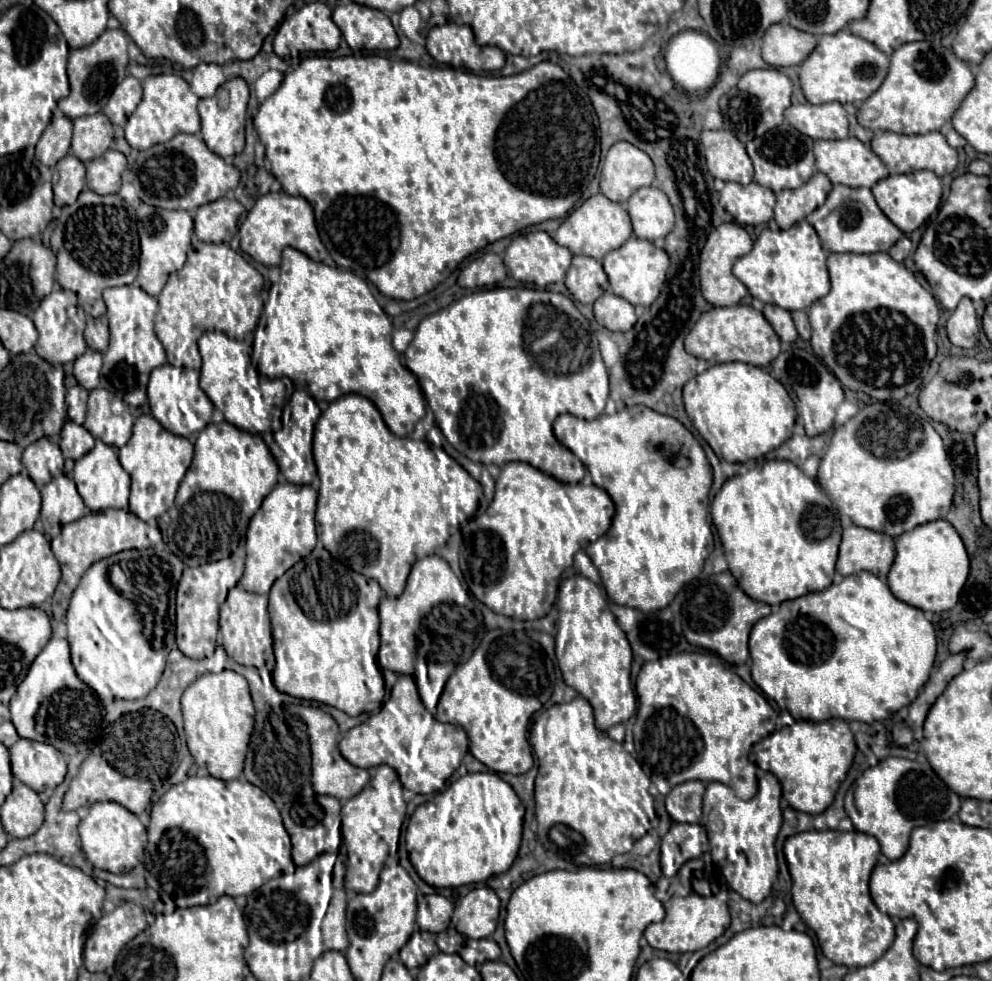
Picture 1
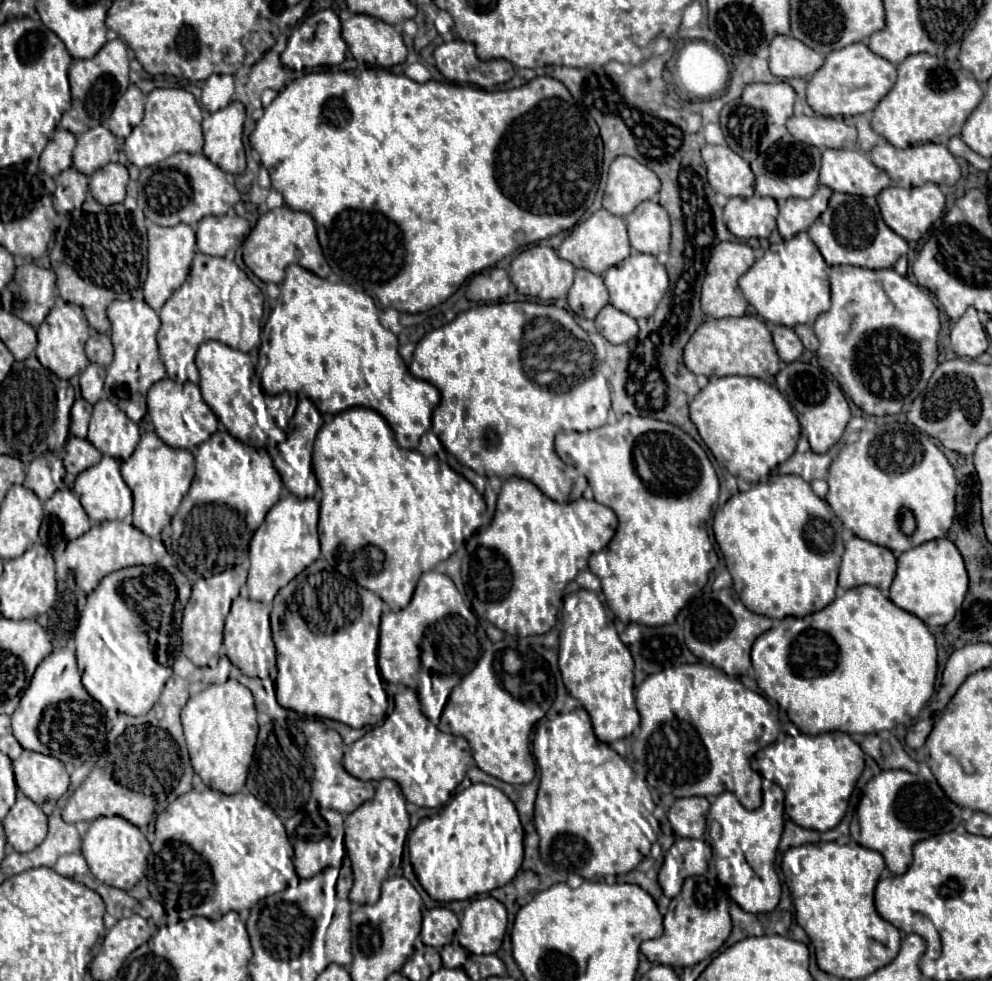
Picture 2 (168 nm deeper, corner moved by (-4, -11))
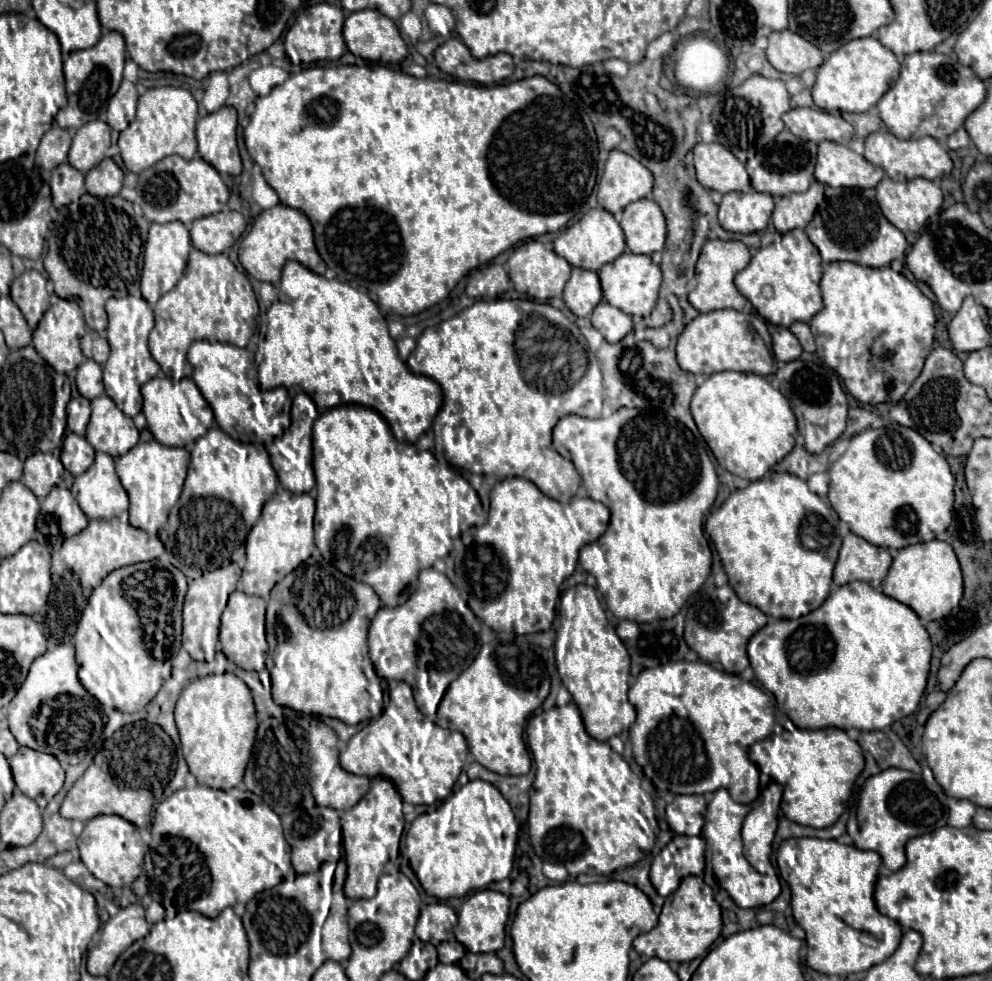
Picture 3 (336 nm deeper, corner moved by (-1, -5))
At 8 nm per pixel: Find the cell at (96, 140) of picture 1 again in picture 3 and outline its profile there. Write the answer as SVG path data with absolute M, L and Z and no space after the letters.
M88 122L88 126L82 126L74 134L68 162L80 172L88 172L92 166L98 166L102 162L108 148L110 126L106 122Z

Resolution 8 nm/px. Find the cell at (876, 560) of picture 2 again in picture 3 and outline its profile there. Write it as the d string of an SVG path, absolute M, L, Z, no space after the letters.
M850 532L839 550L838 562L834 568L834 584L842 586L854 580L864 580L878 590L888 574L890 564L892 556L886 548L874 546Z

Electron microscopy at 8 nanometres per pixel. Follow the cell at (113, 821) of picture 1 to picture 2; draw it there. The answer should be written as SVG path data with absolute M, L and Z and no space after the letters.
M103 816L89 824L89 830L83 838L81 854L87 860L87 866L91 874L109 886L131 890L143 876L147 868L147 856L151 852L151 846L147 838L141 834L139 828L135 828L131 822L123 820L121 816Z

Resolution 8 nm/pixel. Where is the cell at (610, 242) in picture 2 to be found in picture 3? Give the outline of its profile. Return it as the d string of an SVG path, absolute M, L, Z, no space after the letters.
M592 208L584 218L580 218L576 224L566 228L556 240L554 240L554 252L566 258L572 266L586 268L586 270L598 270L600 266L612 262L626 250L624 232L618 224L618 220L604 208Z

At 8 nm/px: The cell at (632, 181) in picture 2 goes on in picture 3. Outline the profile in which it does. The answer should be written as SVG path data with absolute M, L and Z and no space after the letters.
M612 150L600 180L598 204L604 210L616 214L630 202L646 198L652 192L652 184L652 172L644 164L640 164L630 154Z

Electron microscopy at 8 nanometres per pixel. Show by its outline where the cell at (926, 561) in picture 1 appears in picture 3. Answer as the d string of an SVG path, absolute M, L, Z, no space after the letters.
M944 540L918 542L902 548L890 566L882 590L886 596L910 606L922 622L944 618L962 599L962 572L954 548Z

